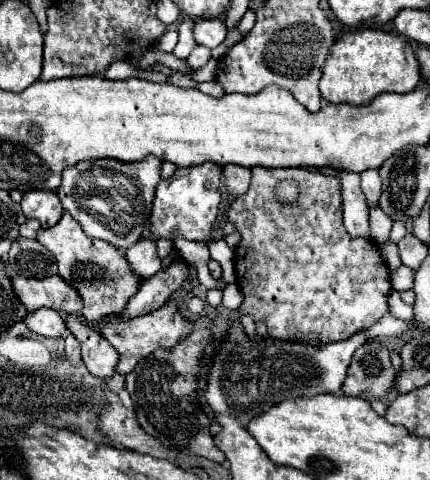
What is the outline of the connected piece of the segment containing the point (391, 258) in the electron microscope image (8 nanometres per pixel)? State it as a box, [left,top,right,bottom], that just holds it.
[386,245,402,275]

